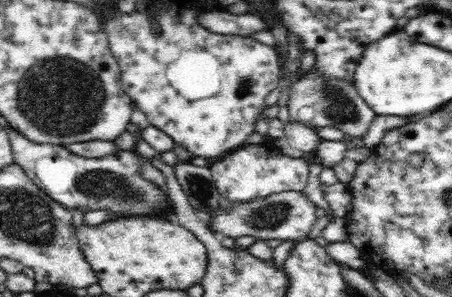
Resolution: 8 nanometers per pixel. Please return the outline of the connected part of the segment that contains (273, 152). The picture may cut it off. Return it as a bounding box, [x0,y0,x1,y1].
[210,144,310,203]

